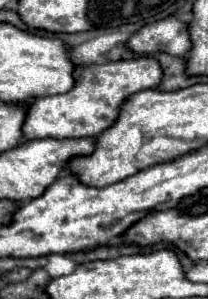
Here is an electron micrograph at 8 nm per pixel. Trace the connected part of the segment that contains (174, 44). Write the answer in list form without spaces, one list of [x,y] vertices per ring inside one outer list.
[[[166,17],[156,23],[144,25],[136,31],[126,47],[138,55],[154,55],[154,53],[170,53],[170,55],[186,55],[192,47],[186,23],[176,17]]]

